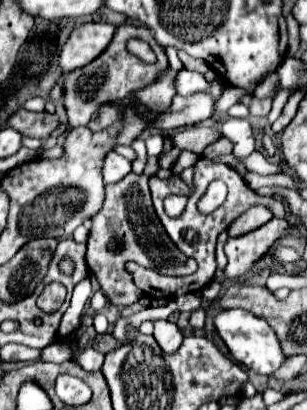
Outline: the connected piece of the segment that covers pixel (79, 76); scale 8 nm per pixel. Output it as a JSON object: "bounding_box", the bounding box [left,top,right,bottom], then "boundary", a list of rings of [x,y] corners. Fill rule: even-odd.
{"bounding_box":[63,25,169,127],"boundary":[[[119,25],[109,47],[97,57],[93,59],[89,65],[81,67],[81,69],[75,69],[75,71],[69,71],[65,73],[65,81],[63,81],[63,107],[67,111],[67,119],[69,119],[69,125],[71,127],[79,127],[79,125],[87,125],[91,115],[101,109],[107,101],[113,101],[113,99],[125,99],[129,97],[133,91],[153,83],[157,79],[157,75],[161,71],[165,71],[169,67],[169,61],[167,61],[167,55],[163,51],[163,47],[155,41],[155,37],[151,35],[151,31],[147,27],[137,27],[137,25]],[[129,39],[143,39],[151,45],[151,49],[155,51],[157,55],[157,61],[155,63],[143,63],[141,59],[133,57],[127,49],[125,49],[125,43]]]}

